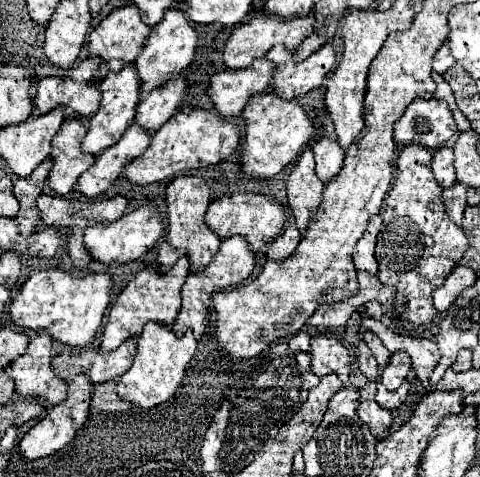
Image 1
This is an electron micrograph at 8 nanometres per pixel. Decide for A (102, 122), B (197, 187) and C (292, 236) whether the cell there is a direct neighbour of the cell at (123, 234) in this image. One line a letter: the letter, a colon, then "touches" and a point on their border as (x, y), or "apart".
A: apart
B: touches (165, 230)
C: apart

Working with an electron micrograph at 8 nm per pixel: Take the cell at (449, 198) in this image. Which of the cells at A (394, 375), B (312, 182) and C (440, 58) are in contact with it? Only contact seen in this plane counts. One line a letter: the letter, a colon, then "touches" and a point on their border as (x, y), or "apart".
A: apart
B: apart
C: apart

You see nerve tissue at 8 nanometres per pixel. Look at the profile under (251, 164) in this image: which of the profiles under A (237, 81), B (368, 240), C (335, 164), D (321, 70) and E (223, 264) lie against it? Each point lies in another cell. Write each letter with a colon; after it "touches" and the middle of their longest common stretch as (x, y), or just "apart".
A: touches (246, 104)
B: apart
C: touches (319, 134)
D: touches (280, 95)
E: apart

